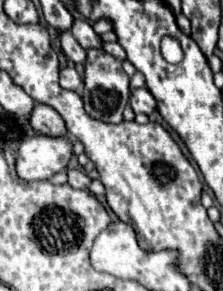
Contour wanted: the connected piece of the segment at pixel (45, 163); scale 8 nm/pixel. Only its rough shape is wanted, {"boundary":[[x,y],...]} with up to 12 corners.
{"boundary":[[36,134],[22,142],[22,180],[48,180],[72,158],[68,136]]}

